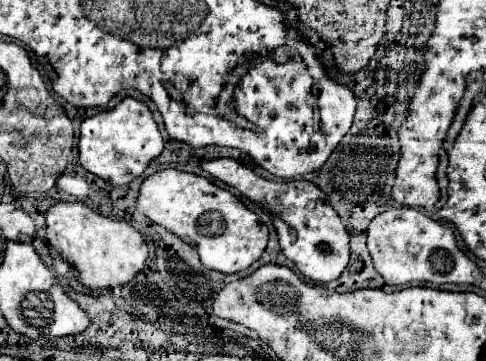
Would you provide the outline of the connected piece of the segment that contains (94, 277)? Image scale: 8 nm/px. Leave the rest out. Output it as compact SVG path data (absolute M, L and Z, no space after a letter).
M57 202L45 212L47 240L75 268L79 282L89 288L113 288L127 284L147 260L143 236L127 222L101 216L83 202Z

